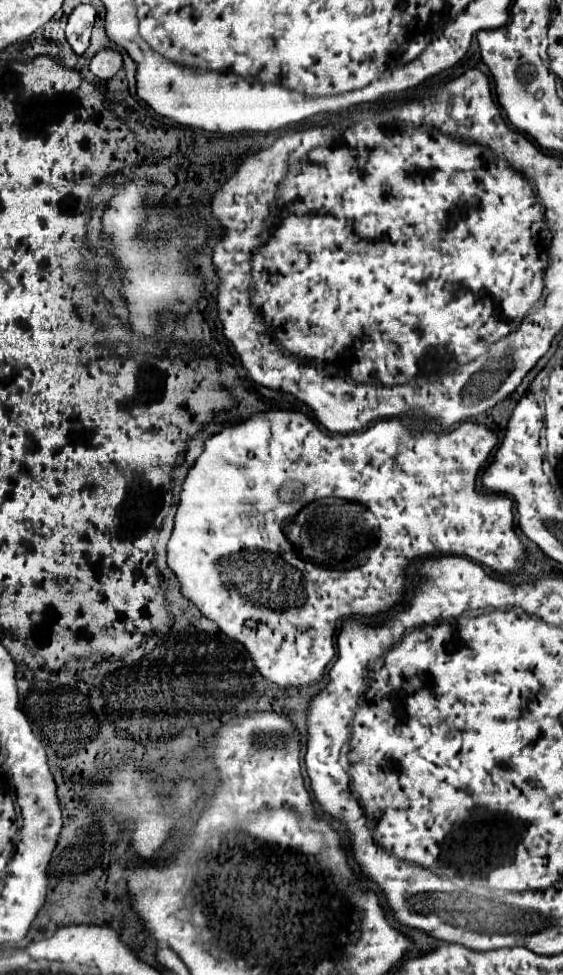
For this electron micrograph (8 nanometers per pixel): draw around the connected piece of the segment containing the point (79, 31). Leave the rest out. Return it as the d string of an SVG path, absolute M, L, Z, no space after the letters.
M79 5L71 11L69 19L67 19L67 41L71 45L71 49L77 55L83 55L85 49L89 47L89 37L91 37L91 29L95 23L95 7L91 5Z

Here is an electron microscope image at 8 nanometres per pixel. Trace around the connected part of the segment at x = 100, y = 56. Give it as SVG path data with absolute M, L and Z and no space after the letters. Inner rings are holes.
M111 47L97 49L97 53L89 63L89 71L97 79L111 79L121 67L123 67L123 57L117 49L111 49Z

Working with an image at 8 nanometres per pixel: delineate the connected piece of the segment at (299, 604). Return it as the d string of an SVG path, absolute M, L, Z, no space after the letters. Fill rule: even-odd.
M265 411L265 413L253 415L251 419L239 423L239 425L235 425L235 427L225 427L223 431L215 433L211 439L205 441L205 449L203 449L201 457L199 457L199 459L195 461L195 465L189 469L189 473L187 473L187 477L185 477L185 483L183 483L181 503L179 503L179 509L177 509L177 515L175 515L175 529L173 529L173 535L171 535L171 539L169 539L169 545L167 545L167 563L169 563L169 567L173 569L173 573L177 575L177 579L181 581L181 591L183 591L183 595L185 595L189 601L193 601L193 603L201 609L201 613L203 613L205 617L209 617L211 621L215 621L215 623L219 625L219 629L221 629L225 635L229 635L229 637L235 639L235 641L241 641L241 643L247 647L247 651L249 651L249 655L251 655L251 659L253 659L253 663L255 663L255 667L257 667L257 671L259 671L265 679L269 679L269 681L273 681L273 683L277 683L277 685L281 685L281 687L285 687L285 685L309 685L309 683L317 681L317 679L323 675L327 663L329 663L329 661L333 659L333 655L335 655L333 633L335 633L337 621L349 619L349 617L355 617L355 615L367 615L367 617L371 617L371 615L375 615L375 613L379 613L379 611L387 611L387 609L395 607L395 605L403 599L403 585L405 585L405 575L403 575L403 571L405 571L405 567L407 567L411 561L415 561L417 557L461 555L461 557L467 557L467 559L471 559L471 561L475 561L475 563L487 565L489 569L493 569L493 571L497 571L497 573L509 573L509 571L515 571L515 569L519 569L519 567L523 565L525 549L523 549L521 541L517 539L517 535L515 535L515 531L513 531L513 501L511 501L511 497L507 497L507 495L479 495L479 493L475 491L477 473L479 473L481 465L487 461L487 457L489 457L491 449L495 447L495 443L497 443L497 435L491 433L489 429L481 427L481 425L475 425L475 423L461 423L461 425L459 425L457 429L453 429L451 433L431 433L431 431L417 433L415 429L407 427L401 419L385 419L385 421L377 421L373 427L369 427L369 429L365 429L365 431L361 431L361 433L329 435L329 433L321 431L311 419L307 419L307 415L303 415L303 413L299 413L299 411ZM293 517L295 517L295 521L293 521L291 527L289 527L289 541L293 543L293 551L295 551L295 553L289 551L287 539L285 539L285 533L283 533L283 527L281 527L285 519L293 519ZM267 553L281 555L281 559L265 559ZM313 563L319 565L319 567L323 569L323 573L313 573Z

